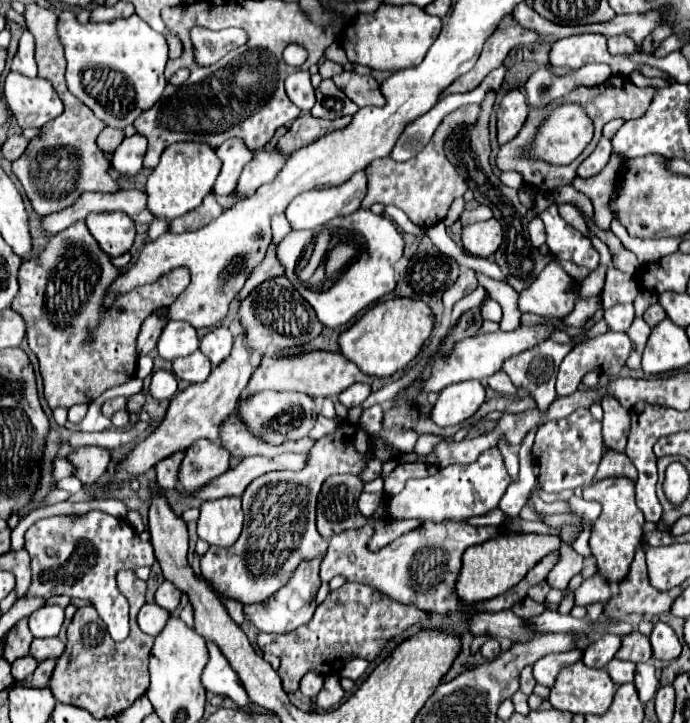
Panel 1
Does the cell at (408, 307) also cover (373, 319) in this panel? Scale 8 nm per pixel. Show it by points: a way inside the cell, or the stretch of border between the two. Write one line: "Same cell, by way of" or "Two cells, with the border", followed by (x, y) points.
Same cell, by way of (379, 326)

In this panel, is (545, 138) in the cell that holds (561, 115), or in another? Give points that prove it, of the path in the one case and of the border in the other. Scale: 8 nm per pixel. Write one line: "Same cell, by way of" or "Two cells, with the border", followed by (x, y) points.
Same cell, by way of (554, 127)

